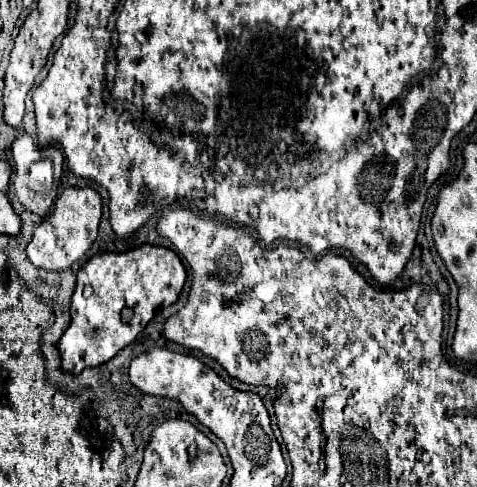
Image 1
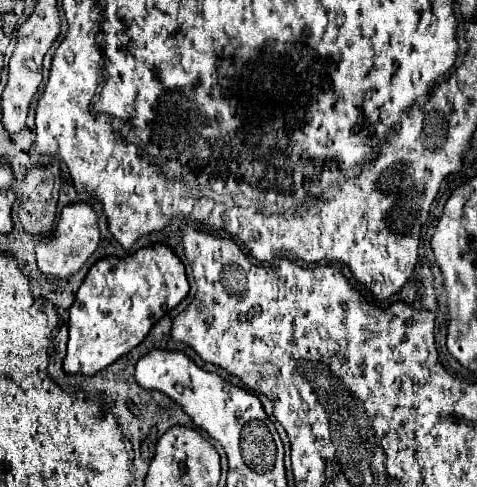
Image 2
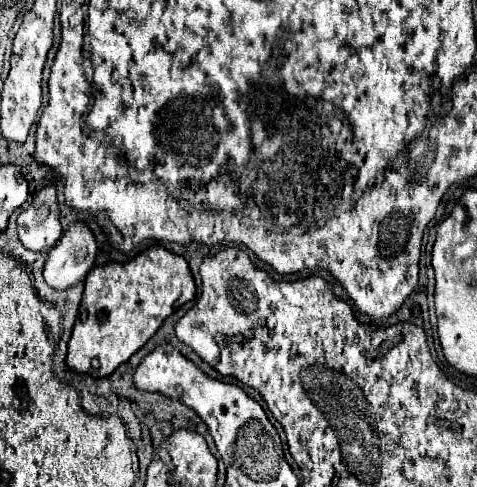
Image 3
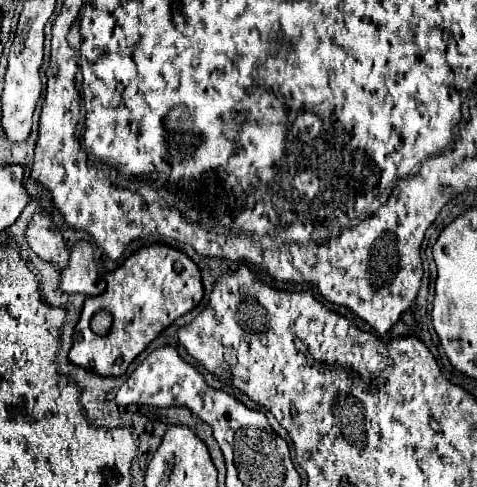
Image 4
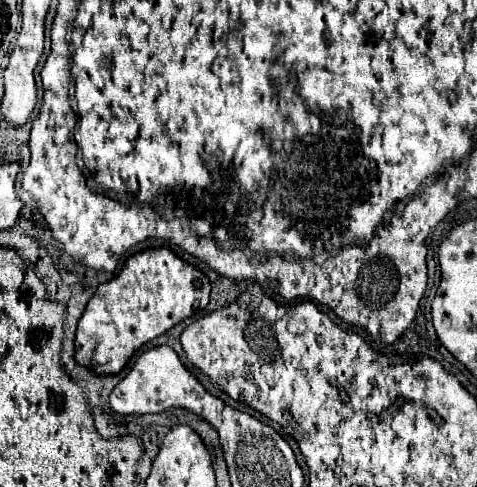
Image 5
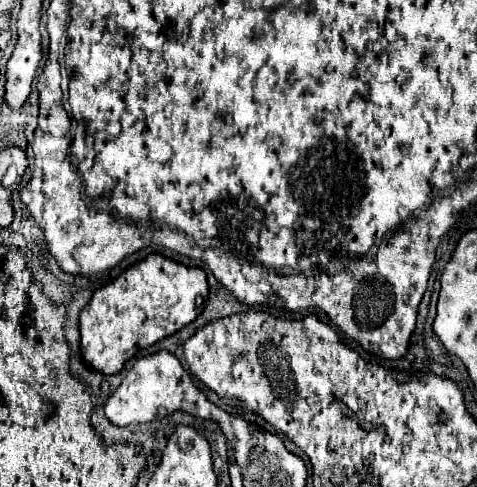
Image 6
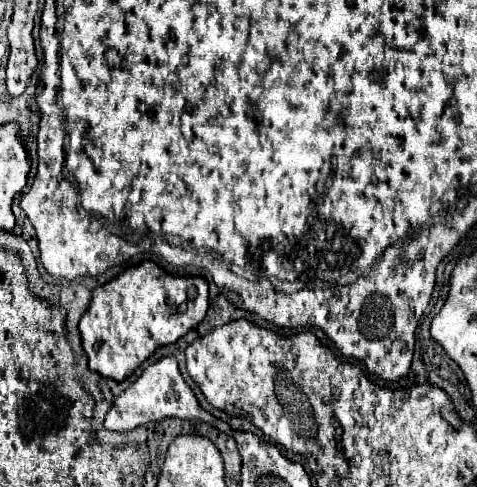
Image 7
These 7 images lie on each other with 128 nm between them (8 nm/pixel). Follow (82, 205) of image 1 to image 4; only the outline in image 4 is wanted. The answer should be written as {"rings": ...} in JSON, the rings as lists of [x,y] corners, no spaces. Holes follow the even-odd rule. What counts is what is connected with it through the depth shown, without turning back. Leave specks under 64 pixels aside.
{"rings":[[[78,240],[70,246],[70,260],[64,270],[60,270],[58,288],[62,292],[82,292],[86,296],[98,294],[96,288],[98,266],[94,260],[94,248],[88,240]]]}

